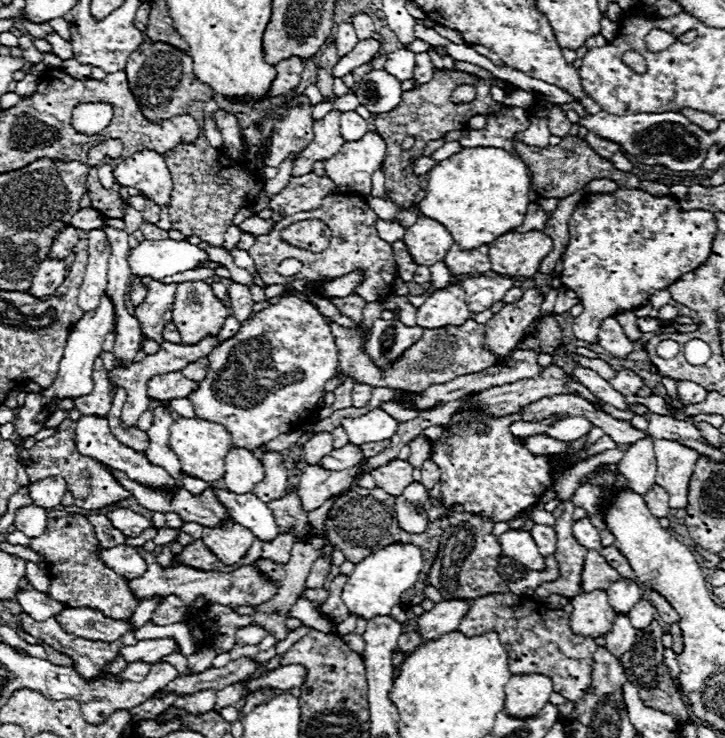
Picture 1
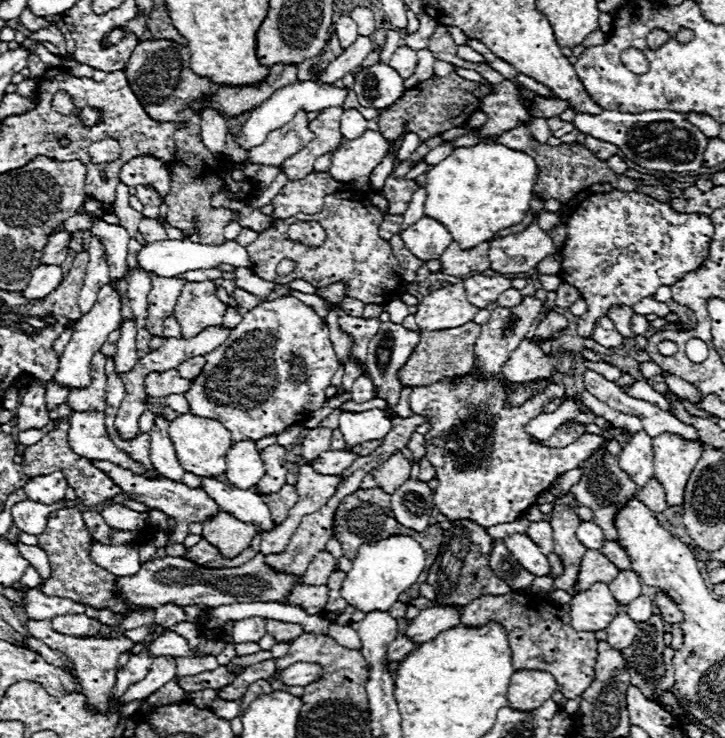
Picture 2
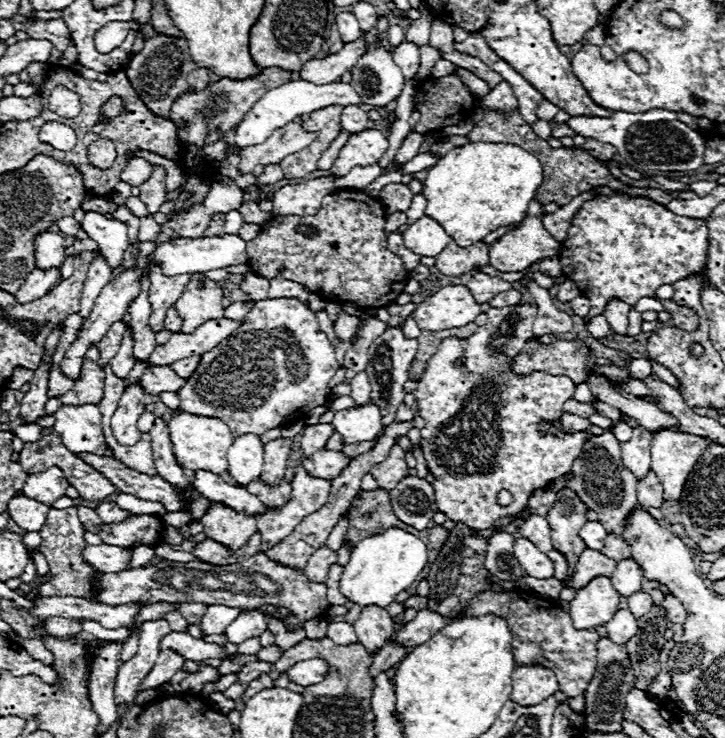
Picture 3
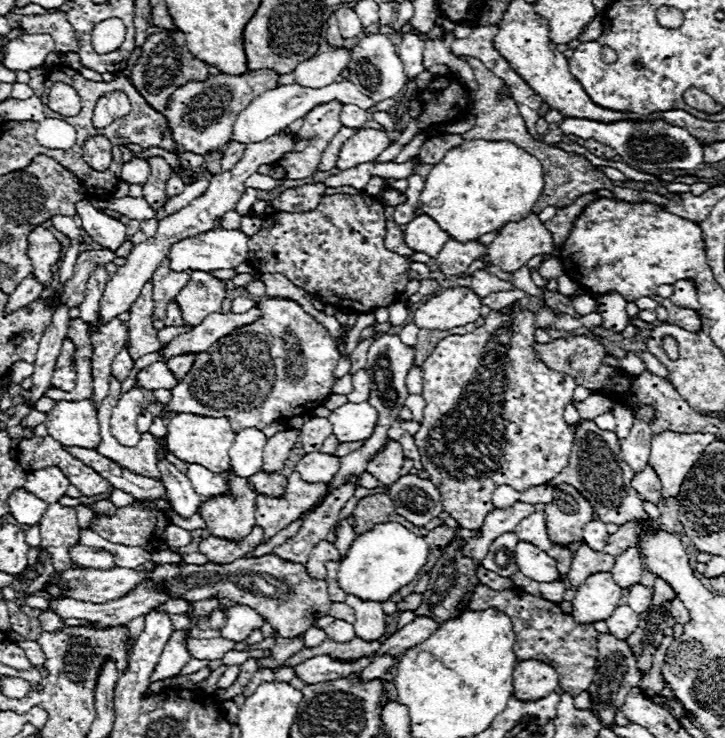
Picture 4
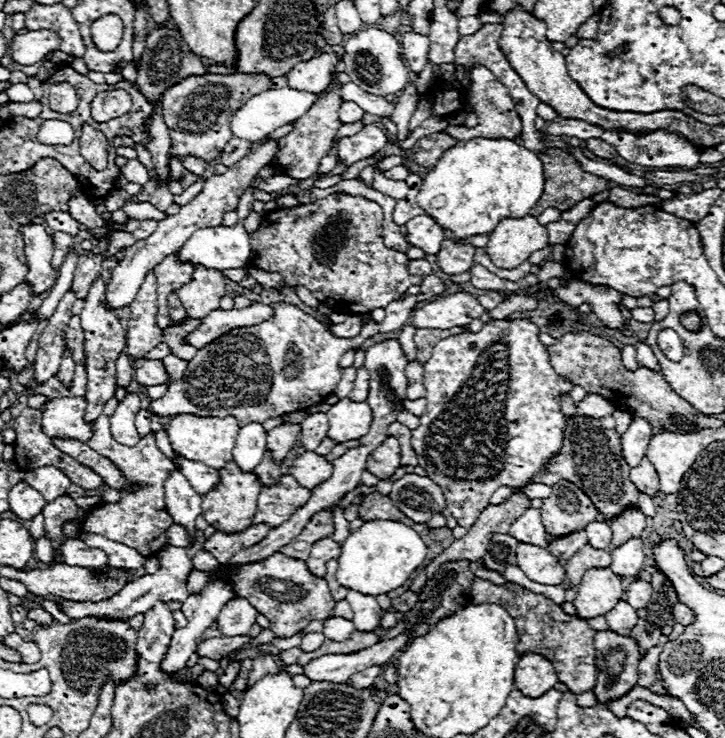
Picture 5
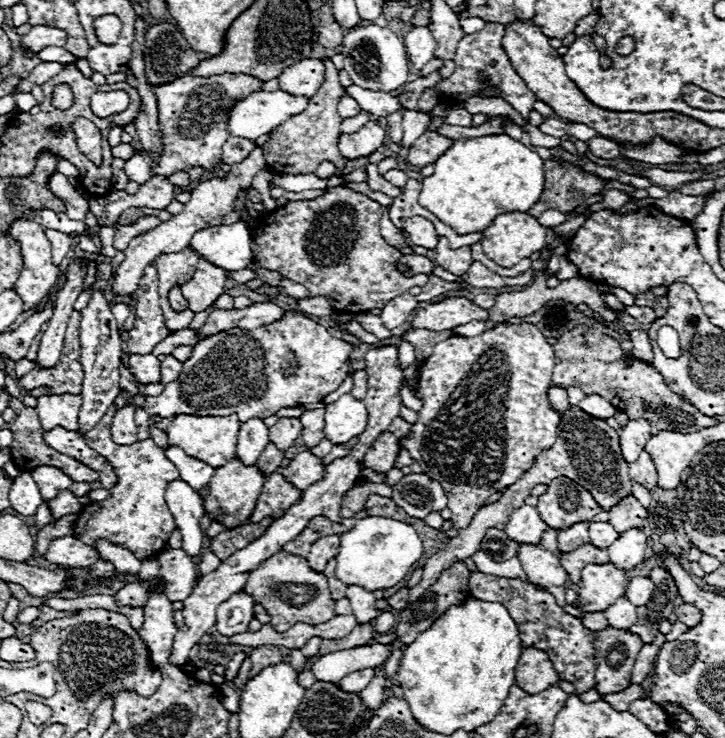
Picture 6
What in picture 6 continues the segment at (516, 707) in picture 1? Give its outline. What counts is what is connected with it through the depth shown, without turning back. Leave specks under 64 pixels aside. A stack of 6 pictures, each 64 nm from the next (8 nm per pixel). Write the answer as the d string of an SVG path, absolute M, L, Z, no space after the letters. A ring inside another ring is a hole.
M524 648L516 666L516 686L526 694L540 694L548 686L558 684L558 672L546 652L536 648Z

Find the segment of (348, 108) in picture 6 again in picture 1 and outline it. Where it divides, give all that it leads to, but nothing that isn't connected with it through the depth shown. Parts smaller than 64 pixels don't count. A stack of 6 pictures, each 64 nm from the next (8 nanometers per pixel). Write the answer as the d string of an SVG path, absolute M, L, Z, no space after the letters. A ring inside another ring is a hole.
M354 110L342 112L342 116L340 116L340 132L342 132L342 138L346 142L360 140L368 132L368 120L358 116Z

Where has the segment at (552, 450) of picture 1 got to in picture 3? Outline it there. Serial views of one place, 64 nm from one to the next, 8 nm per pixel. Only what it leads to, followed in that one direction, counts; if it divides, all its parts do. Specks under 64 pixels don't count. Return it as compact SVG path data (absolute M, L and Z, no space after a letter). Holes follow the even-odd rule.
M566 414L562 418L562 428L568 432L568 434L576 434L576 432L584 432L588 430L590 422L586 418L580 418L580 416L574 416L574 414Z

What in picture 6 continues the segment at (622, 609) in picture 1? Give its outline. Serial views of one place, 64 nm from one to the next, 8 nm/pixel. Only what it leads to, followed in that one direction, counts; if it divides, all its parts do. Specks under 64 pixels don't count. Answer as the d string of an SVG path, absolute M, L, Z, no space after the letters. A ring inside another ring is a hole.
M634 528L624 532L612 546L608 546L610 562L620 570L632 570L646 558L646 546L648 538L642 534L642 530Z

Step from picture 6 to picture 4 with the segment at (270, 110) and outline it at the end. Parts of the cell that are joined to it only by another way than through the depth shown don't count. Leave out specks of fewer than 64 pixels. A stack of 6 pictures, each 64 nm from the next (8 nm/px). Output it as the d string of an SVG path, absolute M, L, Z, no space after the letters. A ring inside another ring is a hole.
M348 80L344 82L332 82L324 88L304 88L304 86L298 86L298 84L286 84L286 86L278 86L274 90L268 90L264 94L260 94L258 98L254 98L246 110L240 112L240 116L236 118L236 126L234 126L234 134L232 134L232 140L234 142L240 142L240 144L252 144L252 142L262 142L266 140L268 136L276 134L278 130L290 126L294 120L298 118L304 118L312 108L320 106L320 104L328 104L332 100L338 100L340 104L356 104L360 108L370 108L374 102L360 94L356 90L356 86Z

